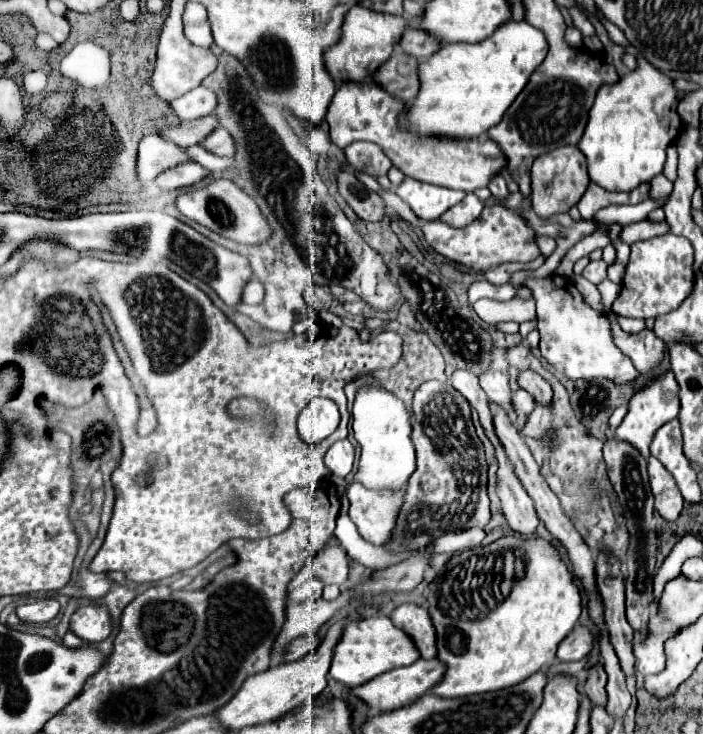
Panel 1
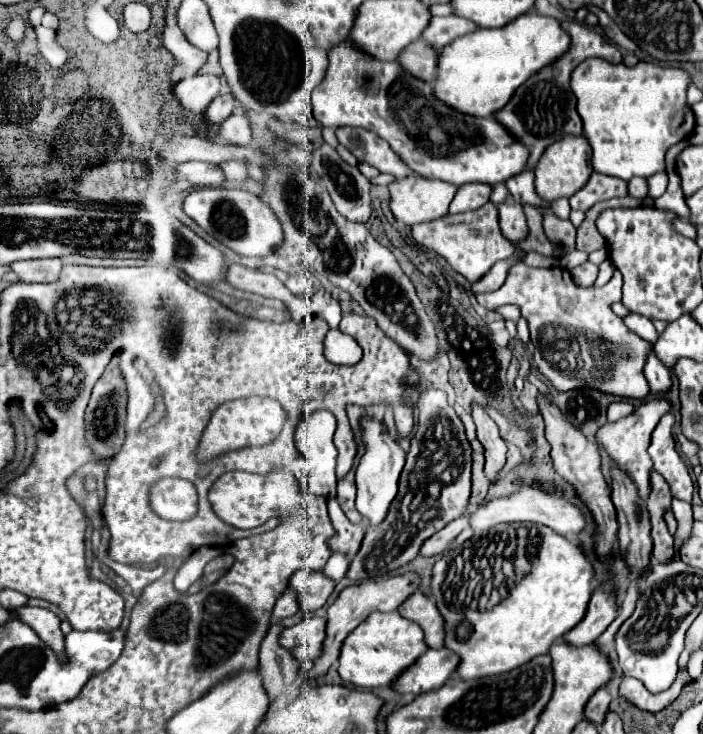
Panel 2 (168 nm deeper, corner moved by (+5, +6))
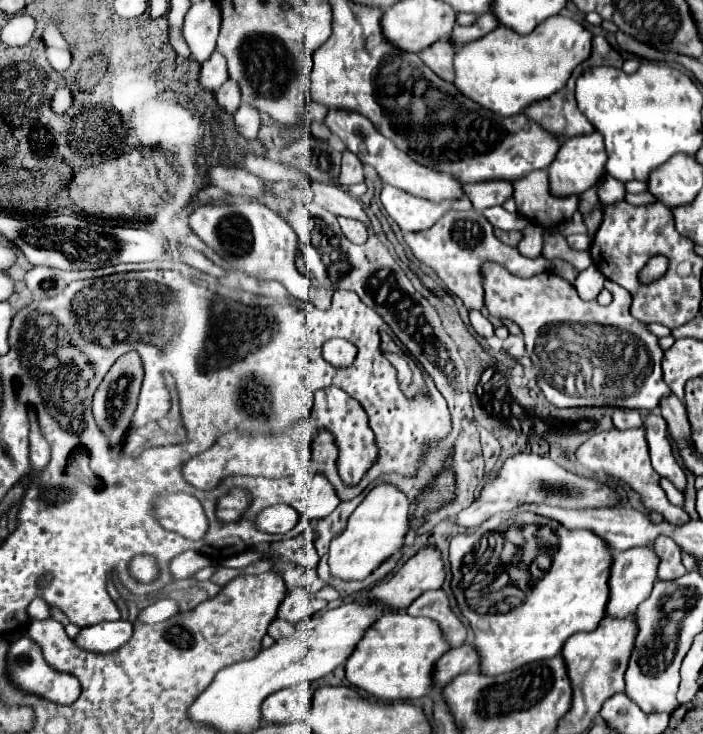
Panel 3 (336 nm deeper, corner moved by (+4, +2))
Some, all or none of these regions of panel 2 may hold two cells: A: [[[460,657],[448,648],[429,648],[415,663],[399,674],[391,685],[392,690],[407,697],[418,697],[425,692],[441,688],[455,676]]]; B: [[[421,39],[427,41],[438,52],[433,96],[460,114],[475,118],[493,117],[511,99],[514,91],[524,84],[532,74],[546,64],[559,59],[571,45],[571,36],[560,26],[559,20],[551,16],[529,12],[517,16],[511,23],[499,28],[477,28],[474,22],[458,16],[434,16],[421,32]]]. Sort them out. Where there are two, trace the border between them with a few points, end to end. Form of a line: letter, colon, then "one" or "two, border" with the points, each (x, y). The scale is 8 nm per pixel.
A: one
B: two, border (477, 28), (456, 37), (437, 51)

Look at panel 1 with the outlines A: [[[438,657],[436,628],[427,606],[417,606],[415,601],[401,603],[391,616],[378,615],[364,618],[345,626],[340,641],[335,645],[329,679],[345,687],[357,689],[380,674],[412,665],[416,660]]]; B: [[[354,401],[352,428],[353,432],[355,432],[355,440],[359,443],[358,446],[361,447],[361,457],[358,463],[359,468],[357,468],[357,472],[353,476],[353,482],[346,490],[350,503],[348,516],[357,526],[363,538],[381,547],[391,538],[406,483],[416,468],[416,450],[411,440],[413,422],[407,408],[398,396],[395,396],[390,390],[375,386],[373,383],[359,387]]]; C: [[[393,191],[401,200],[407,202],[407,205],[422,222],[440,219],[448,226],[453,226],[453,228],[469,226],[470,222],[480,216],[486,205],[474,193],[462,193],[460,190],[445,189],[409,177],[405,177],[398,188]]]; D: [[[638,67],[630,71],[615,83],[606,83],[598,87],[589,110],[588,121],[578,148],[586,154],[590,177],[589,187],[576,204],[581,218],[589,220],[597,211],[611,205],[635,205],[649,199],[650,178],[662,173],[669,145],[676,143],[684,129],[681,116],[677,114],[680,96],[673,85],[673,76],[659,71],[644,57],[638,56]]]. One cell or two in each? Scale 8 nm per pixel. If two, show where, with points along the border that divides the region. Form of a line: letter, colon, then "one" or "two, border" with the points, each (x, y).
A: two, border (390, 617), (409, 636), (422, 656)
B: two, border (353, 481), (366, 488), (378, 491), (391, 491), (405, 485)
C: two, border (466, 193), (453, 205), (439, 218)
D: two, border (590, 181), (594, 181), (605, 189), (620, 191), (632, 189), (645, 181), (647, 183)

